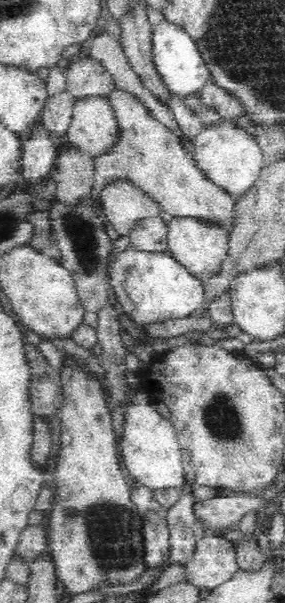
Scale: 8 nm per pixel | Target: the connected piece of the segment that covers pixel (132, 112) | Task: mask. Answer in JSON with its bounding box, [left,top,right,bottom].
[90,84,232,228]

